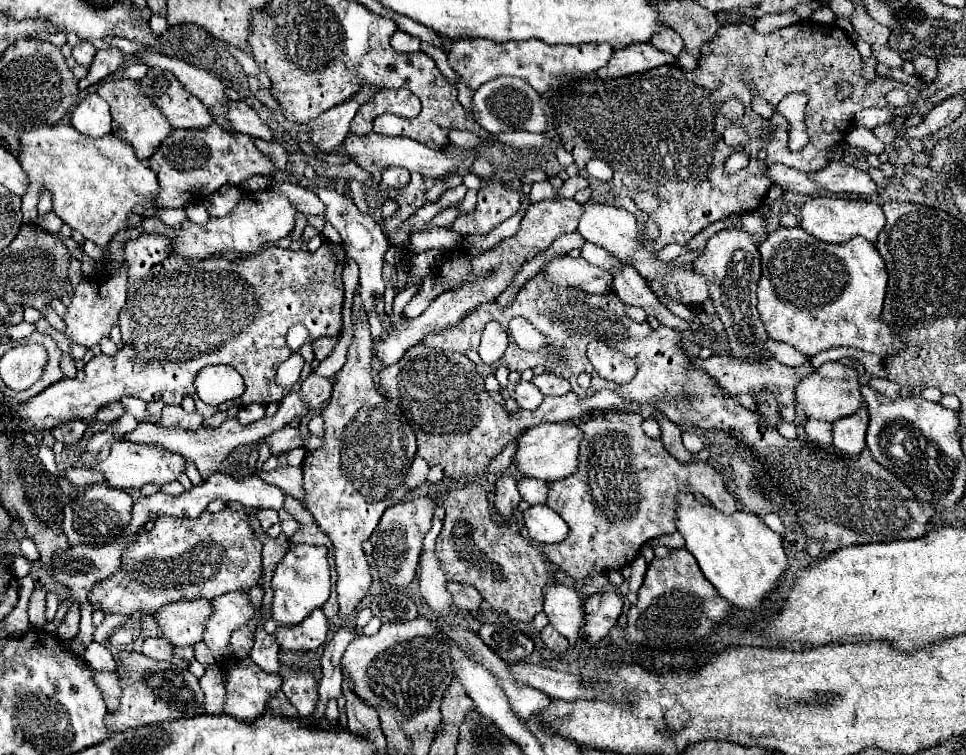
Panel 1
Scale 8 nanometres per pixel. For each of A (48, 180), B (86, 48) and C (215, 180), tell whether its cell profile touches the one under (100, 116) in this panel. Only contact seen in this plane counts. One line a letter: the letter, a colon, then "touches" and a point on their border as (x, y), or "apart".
A: touches (84, 133)
B: apart
C: apart

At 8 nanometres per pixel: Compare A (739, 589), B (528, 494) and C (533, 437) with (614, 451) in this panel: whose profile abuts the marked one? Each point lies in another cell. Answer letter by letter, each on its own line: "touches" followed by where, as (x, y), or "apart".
A: touches (675, 505)
B: touches (547, 492)
C: touches (576, 458)

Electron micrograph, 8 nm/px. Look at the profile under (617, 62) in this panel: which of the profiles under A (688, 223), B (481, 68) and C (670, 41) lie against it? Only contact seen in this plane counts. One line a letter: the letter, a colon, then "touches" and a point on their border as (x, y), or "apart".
A: touches (634, 73)
B: touches (606, 64)
C: touches (661, 49)

